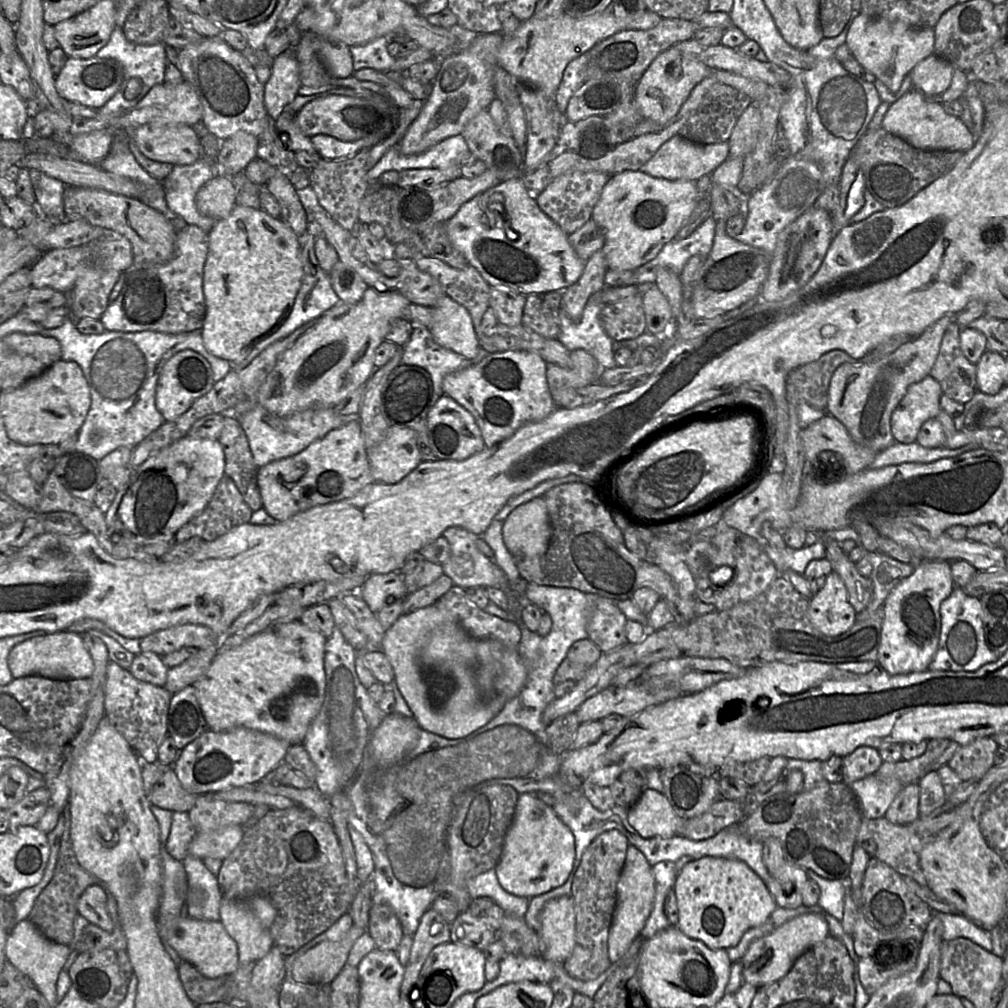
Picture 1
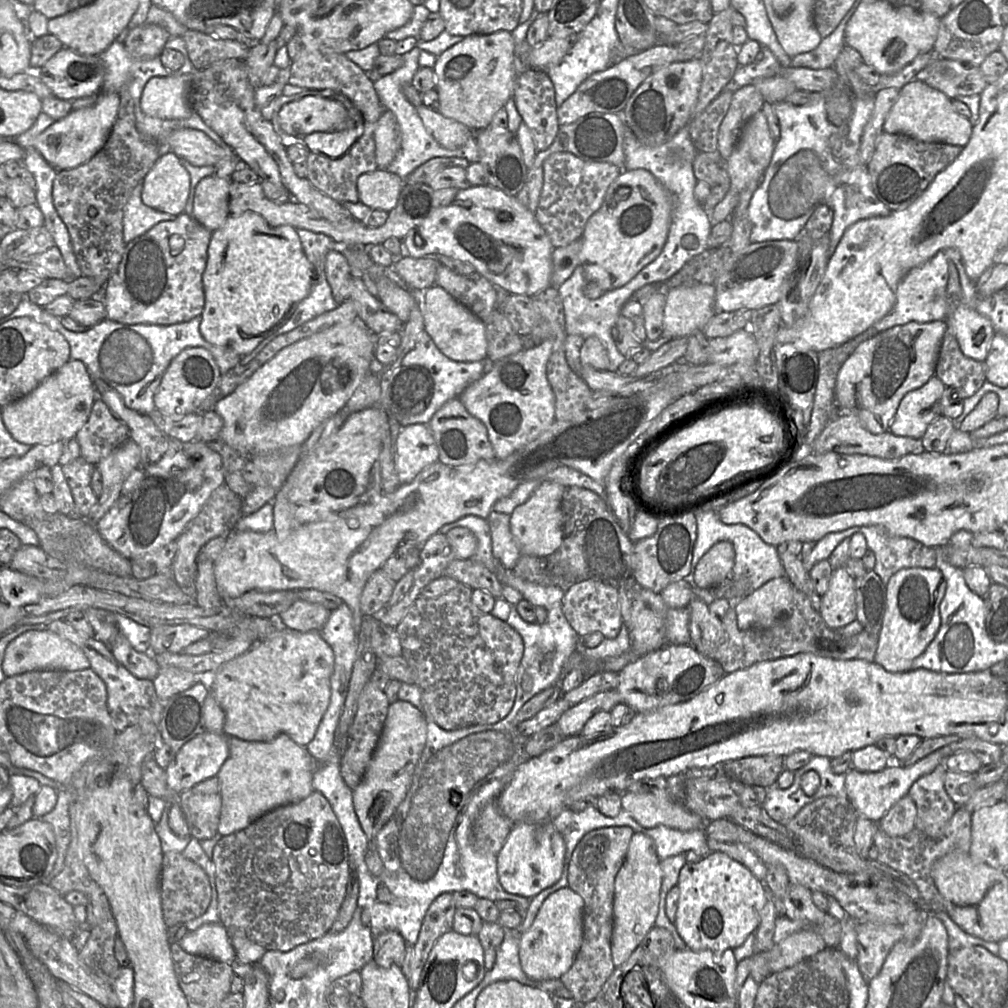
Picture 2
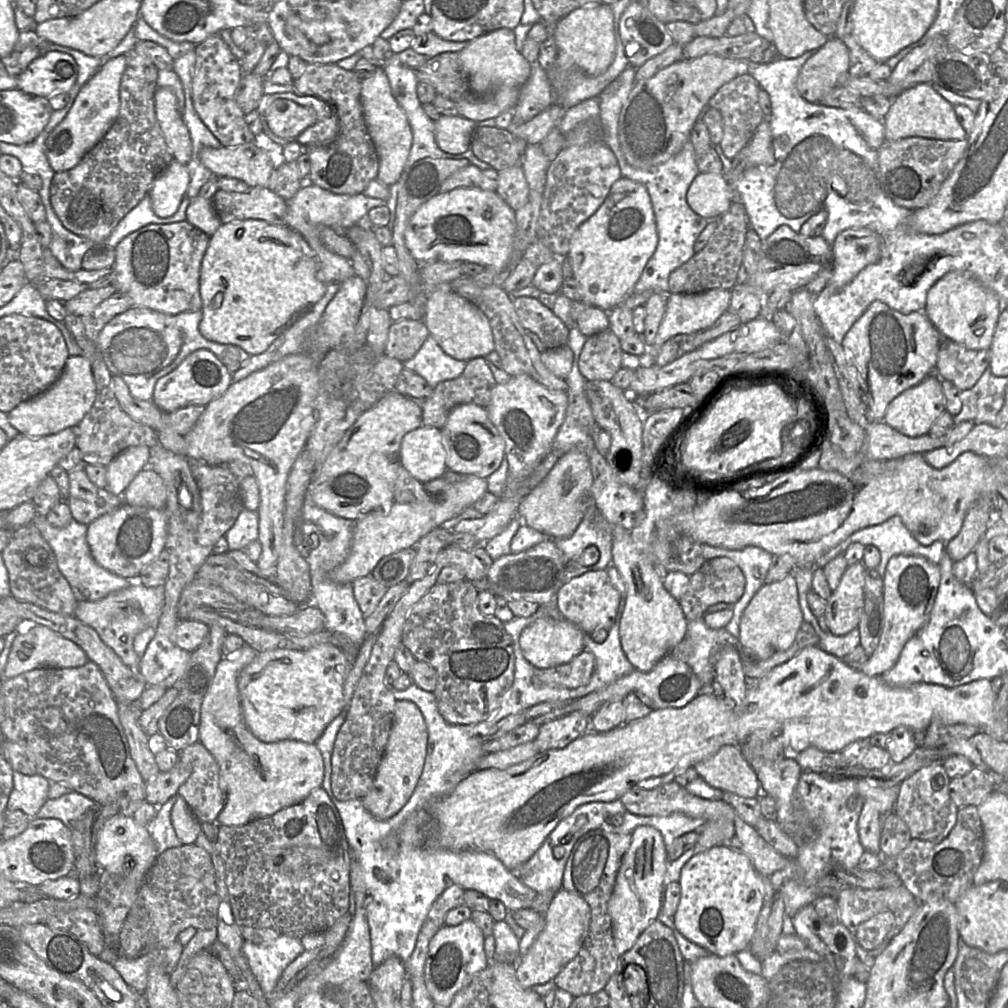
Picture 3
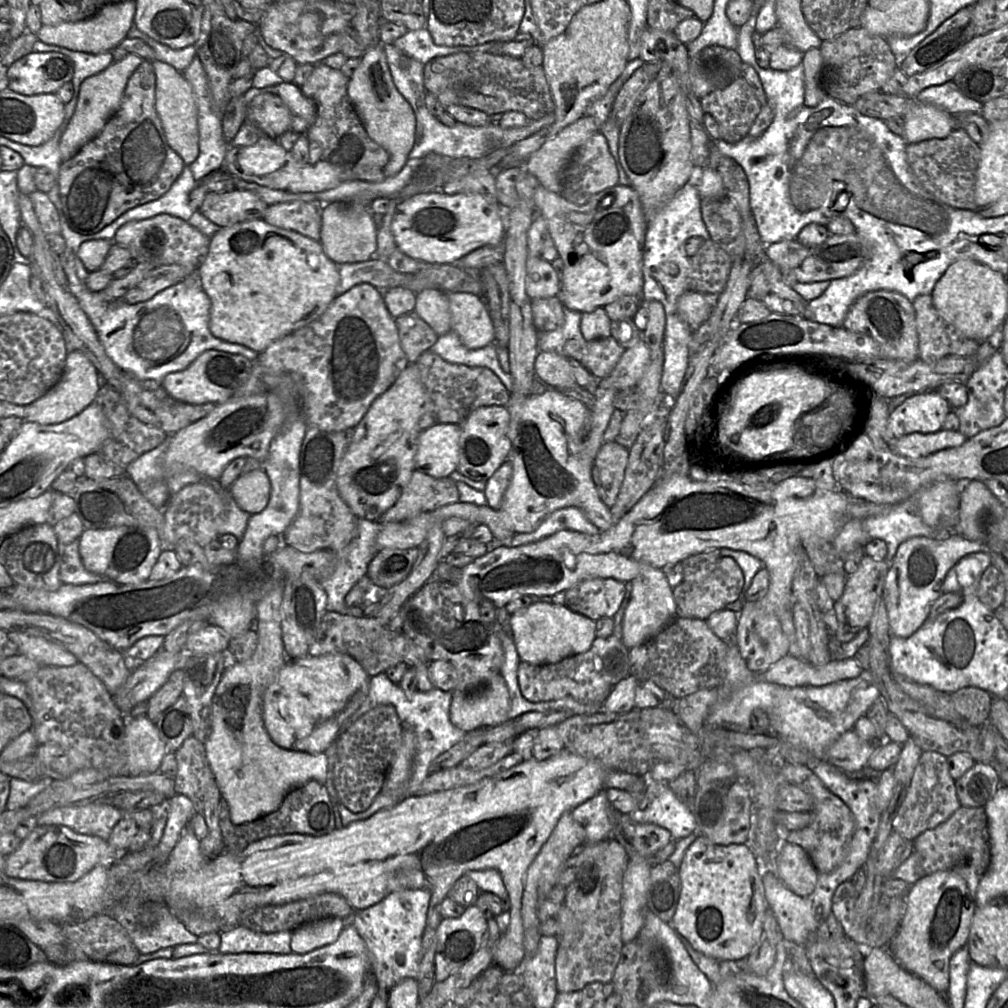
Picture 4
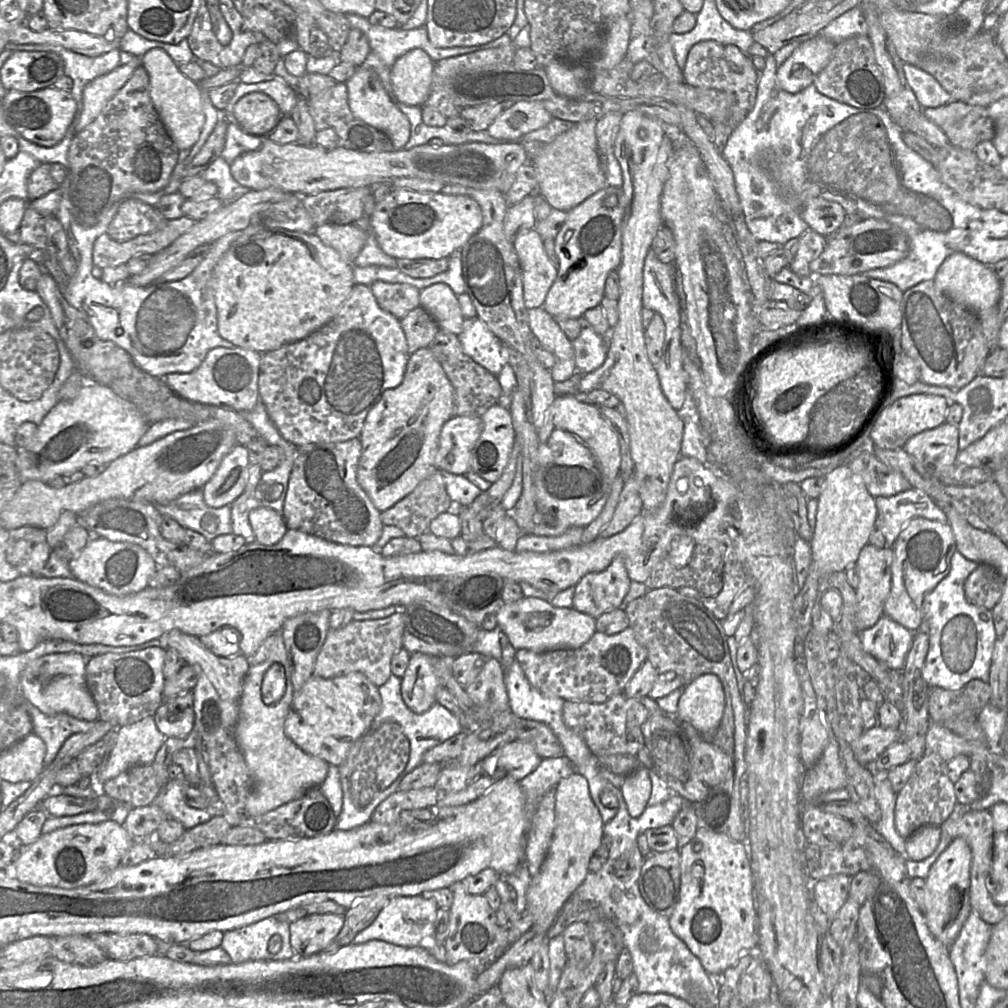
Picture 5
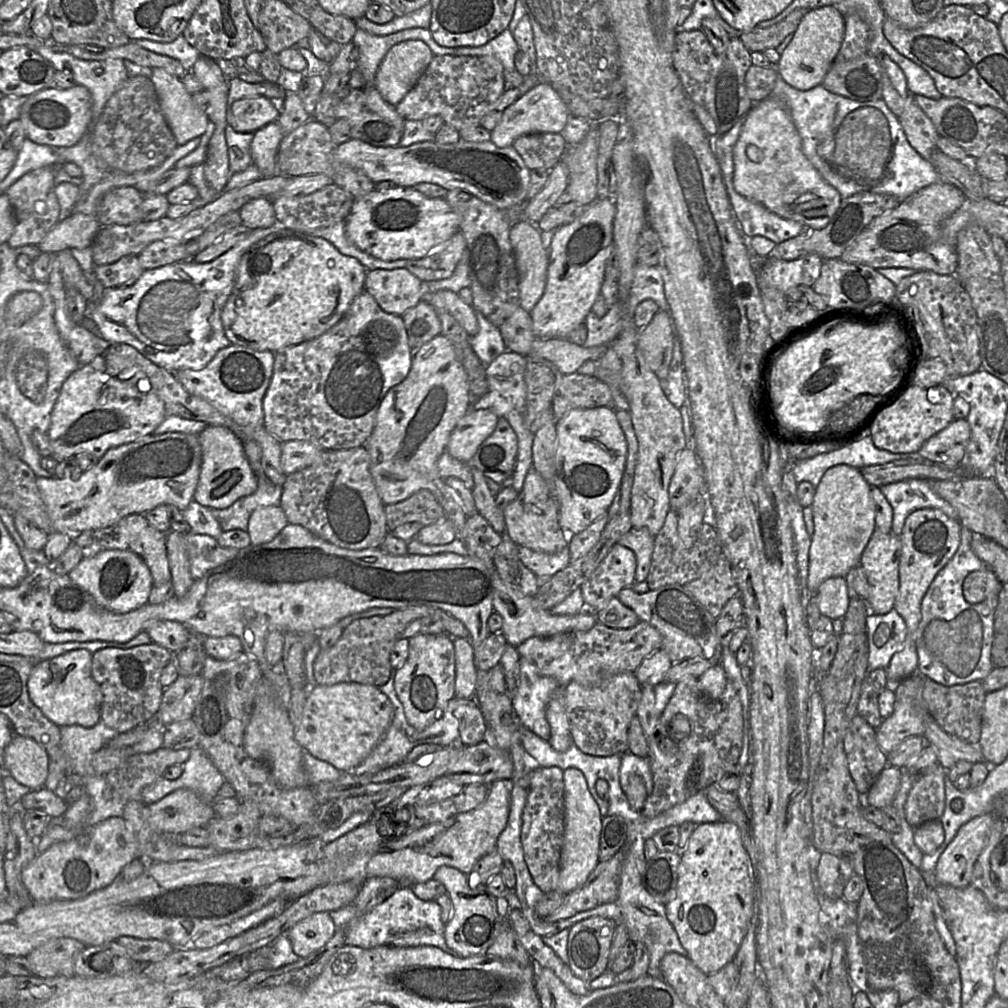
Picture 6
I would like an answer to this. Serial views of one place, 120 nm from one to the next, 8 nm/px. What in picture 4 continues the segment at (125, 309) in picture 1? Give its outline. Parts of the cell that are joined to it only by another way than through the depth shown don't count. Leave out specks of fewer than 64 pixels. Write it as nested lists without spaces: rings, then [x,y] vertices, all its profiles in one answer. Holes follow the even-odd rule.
[[[168,214],[129,221],[117,230],[113,239],[116,244],[130,251],[135,262],[144,262],[154,267],[175,264],[183,269],[185,277],[197,272],[208,253],[210,240],[210,237],[187,221]]]

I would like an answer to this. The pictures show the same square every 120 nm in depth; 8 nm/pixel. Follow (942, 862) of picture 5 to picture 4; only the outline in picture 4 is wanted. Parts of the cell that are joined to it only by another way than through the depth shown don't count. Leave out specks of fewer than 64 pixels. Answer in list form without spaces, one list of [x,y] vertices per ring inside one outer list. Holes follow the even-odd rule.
[[[937,871],[911,884],[904,916],[887,945],[896,962],[946,996],[949,988],[950,959],[967,945],[977,906],[965,880],[951,871]]]

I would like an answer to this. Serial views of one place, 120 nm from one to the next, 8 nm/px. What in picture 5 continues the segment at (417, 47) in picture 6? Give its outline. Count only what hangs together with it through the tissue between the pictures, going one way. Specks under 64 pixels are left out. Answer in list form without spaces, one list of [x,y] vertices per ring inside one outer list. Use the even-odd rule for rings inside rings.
[[[412,49],[392,65],[390,80],[397,103],[423,106],[431,89],[434,62],[422,49]]]

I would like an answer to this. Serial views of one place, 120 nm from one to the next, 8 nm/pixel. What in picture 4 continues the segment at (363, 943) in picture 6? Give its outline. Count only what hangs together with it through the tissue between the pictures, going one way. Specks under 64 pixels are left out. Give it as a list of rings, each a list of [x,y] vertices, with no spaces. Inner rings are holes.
[[[403,889],[390,893],[379,903],[351,916],[351,923],[369,951],[372,973],[380,992],[389,994],[392,987],[403,979],[417,978],[430,900],[431,892],[428,889]]]

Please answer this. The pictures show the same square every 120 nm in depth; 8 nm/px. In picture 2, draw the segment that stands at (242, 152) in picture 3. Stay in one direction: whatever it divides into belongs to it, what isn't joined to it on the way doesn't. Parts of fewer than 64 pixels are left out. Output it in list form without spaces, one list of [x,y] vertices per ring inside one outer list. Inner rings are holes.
[[[182,125],[167,137],[166,145],[180,159],[197,167],[214,166],[221,159],[235,155],[227,145],[219,146],[205,133]]]

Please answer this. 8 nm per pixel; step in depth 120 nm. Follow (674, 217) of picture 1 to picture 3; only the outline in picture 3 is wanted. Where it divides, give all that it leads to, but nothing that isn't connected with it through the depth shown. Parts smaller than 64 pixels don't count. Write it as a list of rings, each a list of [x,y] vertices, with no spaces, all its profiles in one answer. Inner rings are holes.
[[[620,177],[599,209],[573,233],[567,258],[581,301],[606,312],[633,294],[644,267],[658,244],[655,215],[643,184]]]

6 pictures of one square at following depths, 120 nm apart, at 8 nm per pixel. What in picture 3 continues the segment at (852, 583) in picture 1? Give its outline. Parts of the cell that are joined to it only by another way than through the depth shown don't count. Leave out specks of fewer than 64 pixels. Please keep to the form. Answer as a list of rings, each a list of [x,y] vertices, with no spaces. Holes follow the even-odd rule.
[[[865,593],[864,608],[858,624],[860,644],[870,657],[880,641],[884,619],[884,597]]]

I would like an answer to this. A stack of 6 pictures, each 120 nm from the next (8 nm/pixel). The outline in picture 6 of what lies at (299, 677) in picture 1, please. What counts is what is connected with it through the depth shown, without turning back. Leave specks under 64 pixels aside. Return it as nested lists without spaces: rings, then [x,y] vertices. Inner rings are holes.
[[[360,683],[319,685],[307,691],[295,740],[314,757],[330,763],[341,772],[351,772],[378,746],[393,718],[394,709],[378,687]]]

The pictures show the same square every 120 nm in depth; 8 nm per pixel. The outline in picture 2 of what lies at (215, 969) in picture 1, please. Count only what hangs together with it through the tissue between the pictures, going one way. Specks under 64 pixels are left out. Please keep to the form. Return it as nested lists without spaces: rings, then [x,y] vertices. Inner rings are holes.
[[[207,923],[196,930],[187,931],[178,942],[190,954],[232,964],[236,959],[229,932],[221,923]]]

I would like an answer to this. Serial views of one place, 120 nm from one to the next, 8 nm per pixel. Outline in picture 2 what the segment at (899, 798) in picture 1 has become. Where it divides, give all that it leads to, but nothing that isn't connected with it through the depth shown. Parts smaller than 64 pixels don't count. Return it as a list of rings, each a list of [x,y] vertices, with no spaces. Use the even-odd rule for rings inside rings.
[[[905,795],[883,816],[878,827],[891,837],[904,836],[915,828],[916,814],[915,802]]]

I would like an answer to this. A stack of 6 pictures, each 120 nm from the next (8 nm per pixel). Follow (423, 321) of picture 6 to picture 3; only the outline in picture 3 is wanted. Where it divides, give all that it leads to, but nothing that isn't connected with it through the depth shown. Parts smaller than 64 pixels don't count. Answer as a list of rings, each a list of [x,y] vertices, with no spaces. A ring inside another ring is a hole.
[[[423,320],[393,322],[389,328],[384,353],[402,362],[412,358],[430,335]]]

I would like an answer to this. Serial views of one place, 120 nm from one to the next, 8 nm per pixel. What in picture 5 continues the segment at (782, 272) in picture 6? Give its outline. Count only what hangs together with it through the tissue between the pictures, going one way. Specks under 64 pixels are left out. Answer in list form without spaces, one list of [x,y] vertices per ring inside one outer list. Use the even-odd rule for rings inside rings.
[[[808,230],[800,238],[799,249],[788,268],[800,277],[812,275],[810,263],[816,260],[827,246],[826,236]]]

